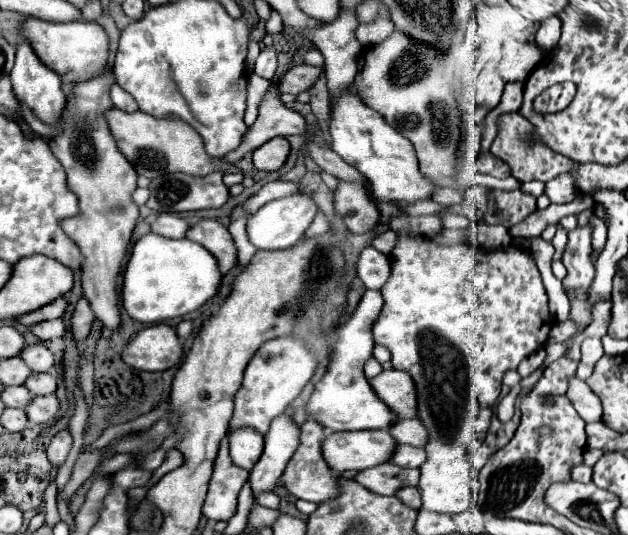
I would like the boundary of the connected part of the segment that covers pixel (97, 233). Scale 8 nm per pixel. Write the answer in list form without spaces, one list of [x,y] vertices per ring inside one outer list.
[[[100,76],[92,78],[88,82],[78,82],[74,88],[76,102],[72,108],[66,108],[66,128],[62,136],[50,140],[52,154],[60,160],[60,164],[66,170],[66,184],[68,188],[78,196],[80,212],[68,220],[60,220],[60,228],[64,228],[66,236],[76,242],[80,252],[84,252],[84,264],[82,264],[82,290],[84,298],[90,302],[92,312],[104,322],[108,328],[118,328],[120,324],[120,312],[118,312],[118,300],[116,300],[116,276],[122,268],[122,260],[126,256],[134,224],[138,220],[138,206],[132,202],[132,192],[136,190],[136,172],[132,164],[118,152],[116,142],[106,126],[104,112],[112,108],[108,90],[114,82],[114,76]]]

